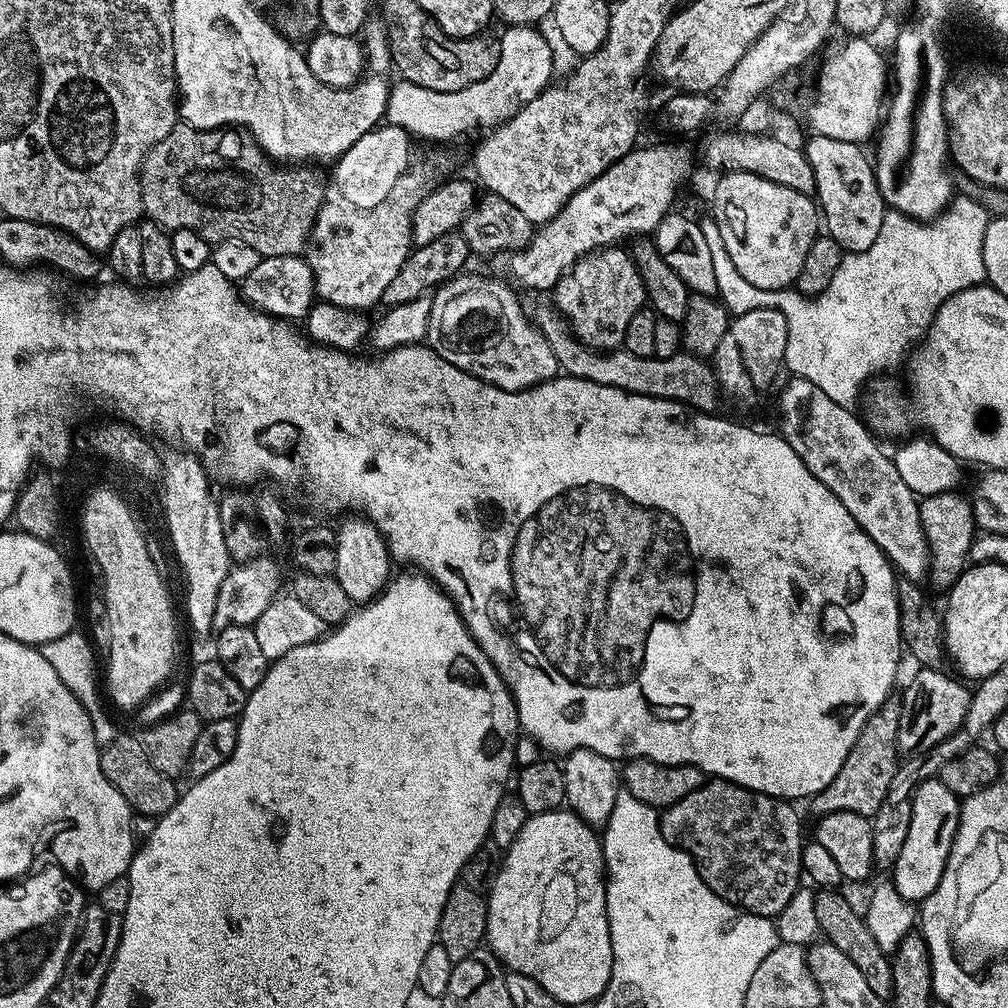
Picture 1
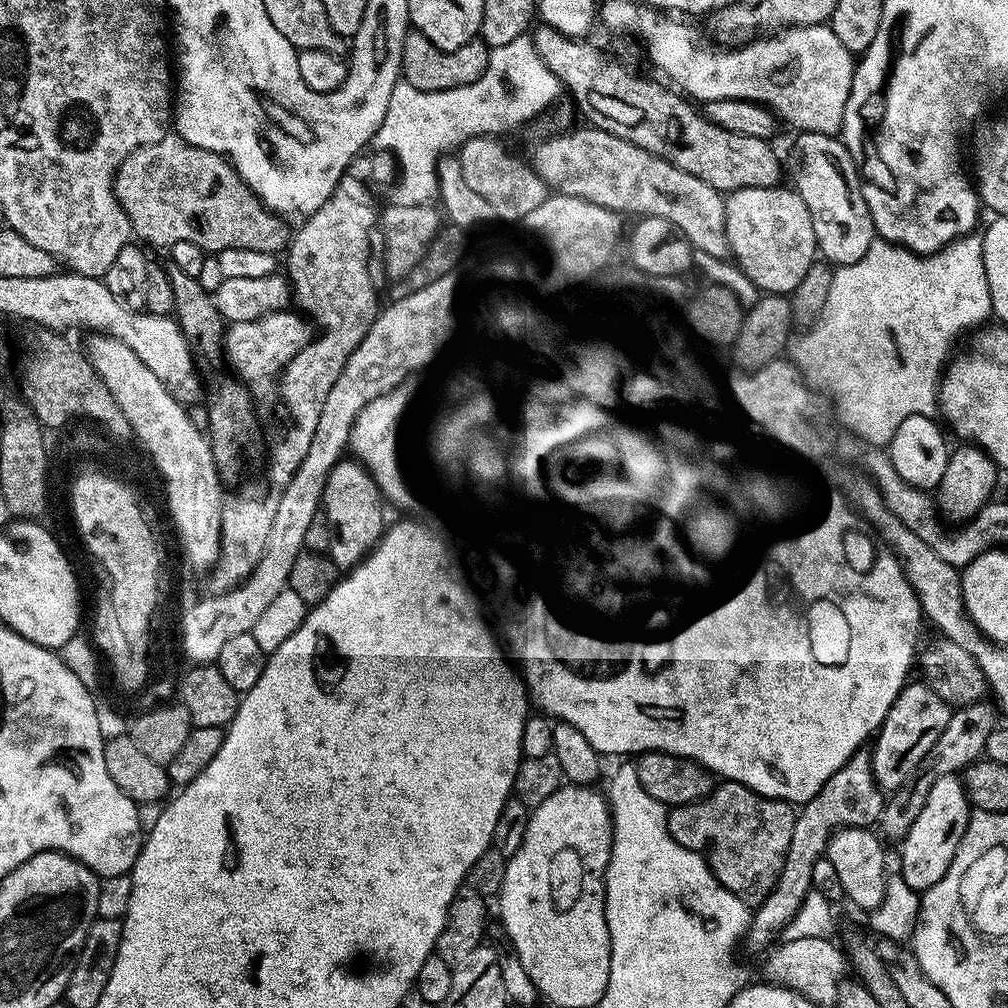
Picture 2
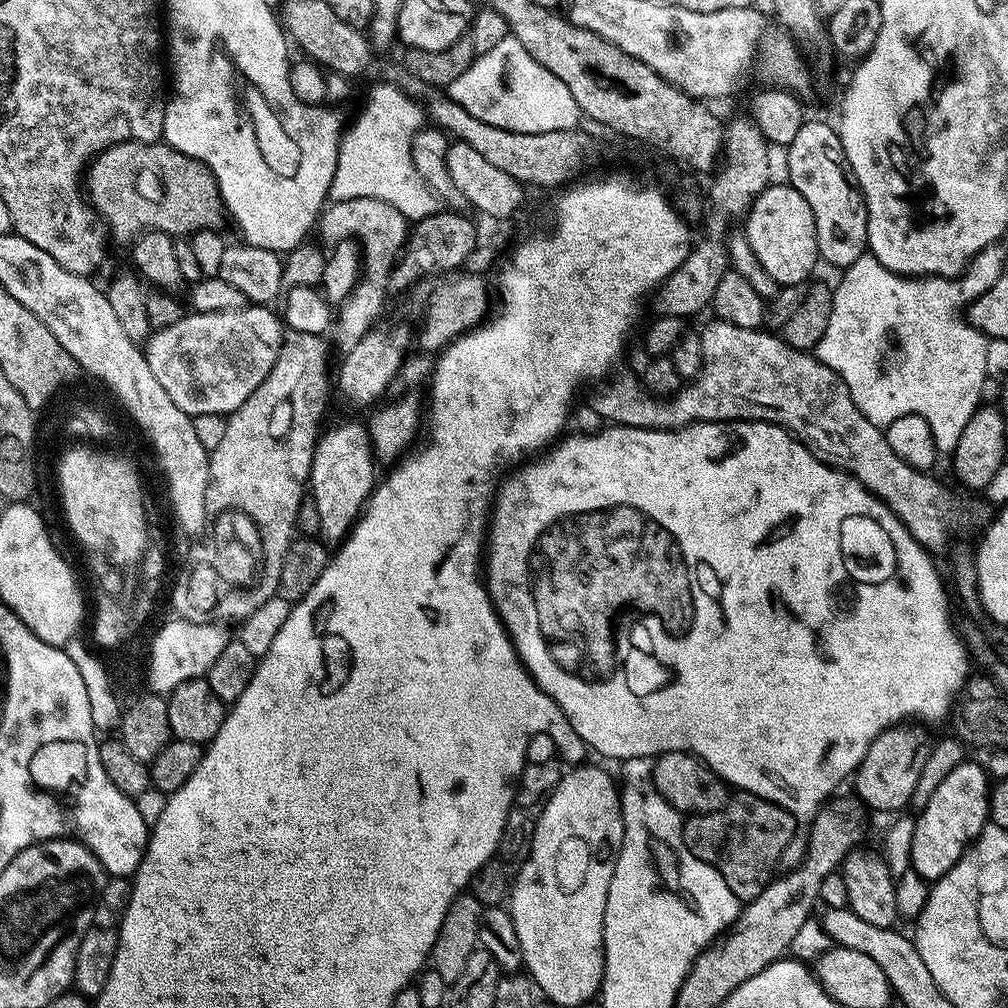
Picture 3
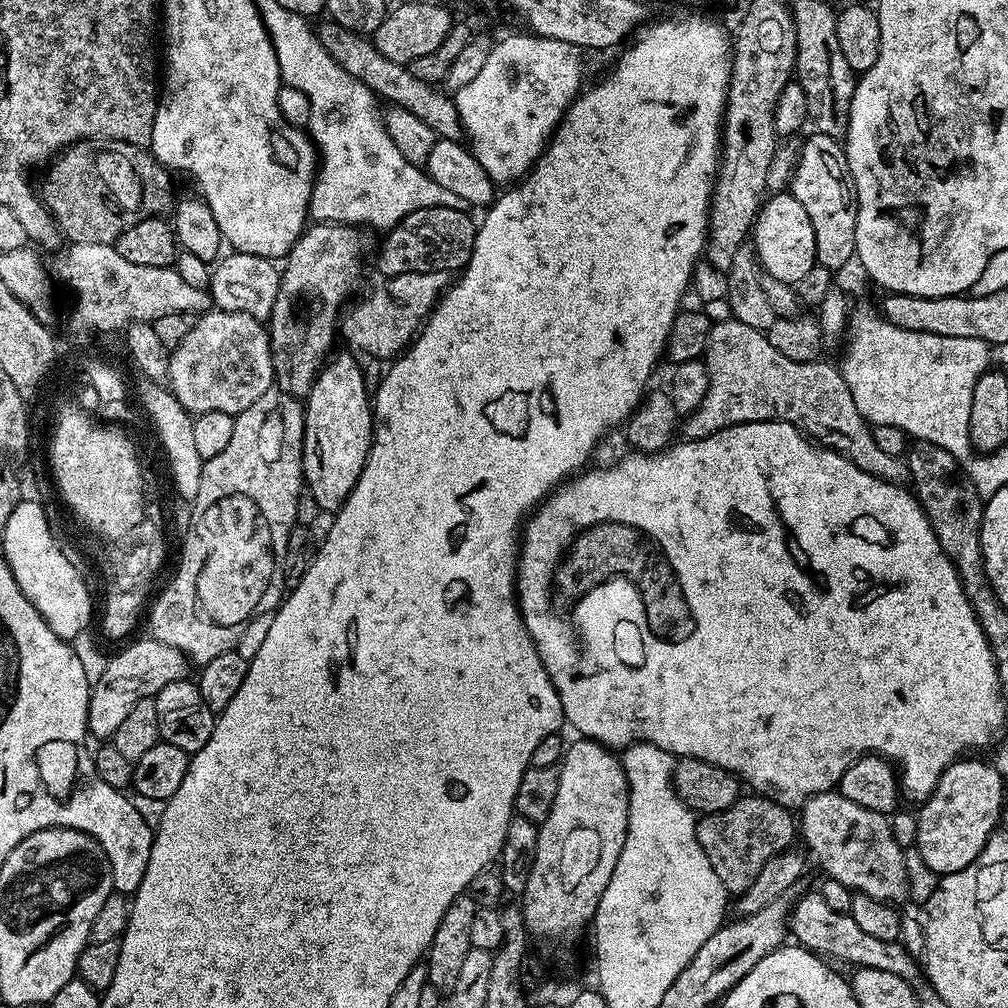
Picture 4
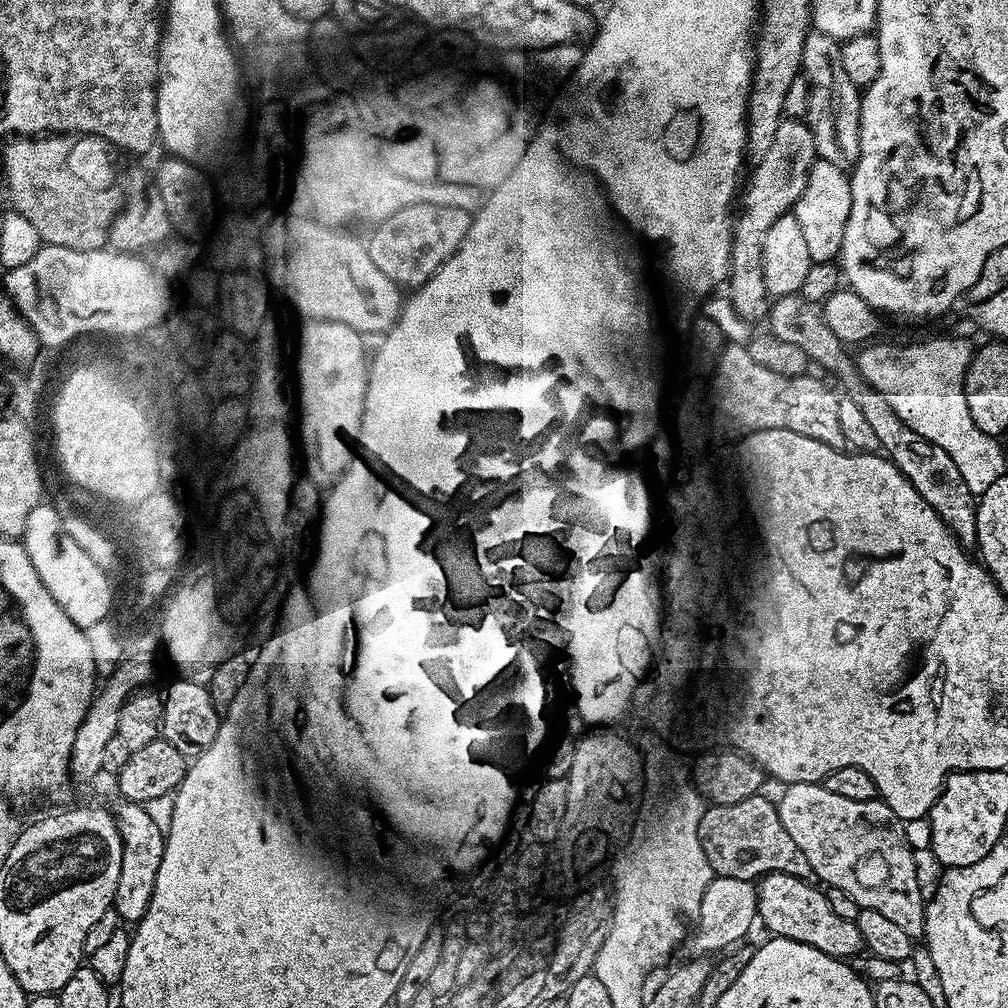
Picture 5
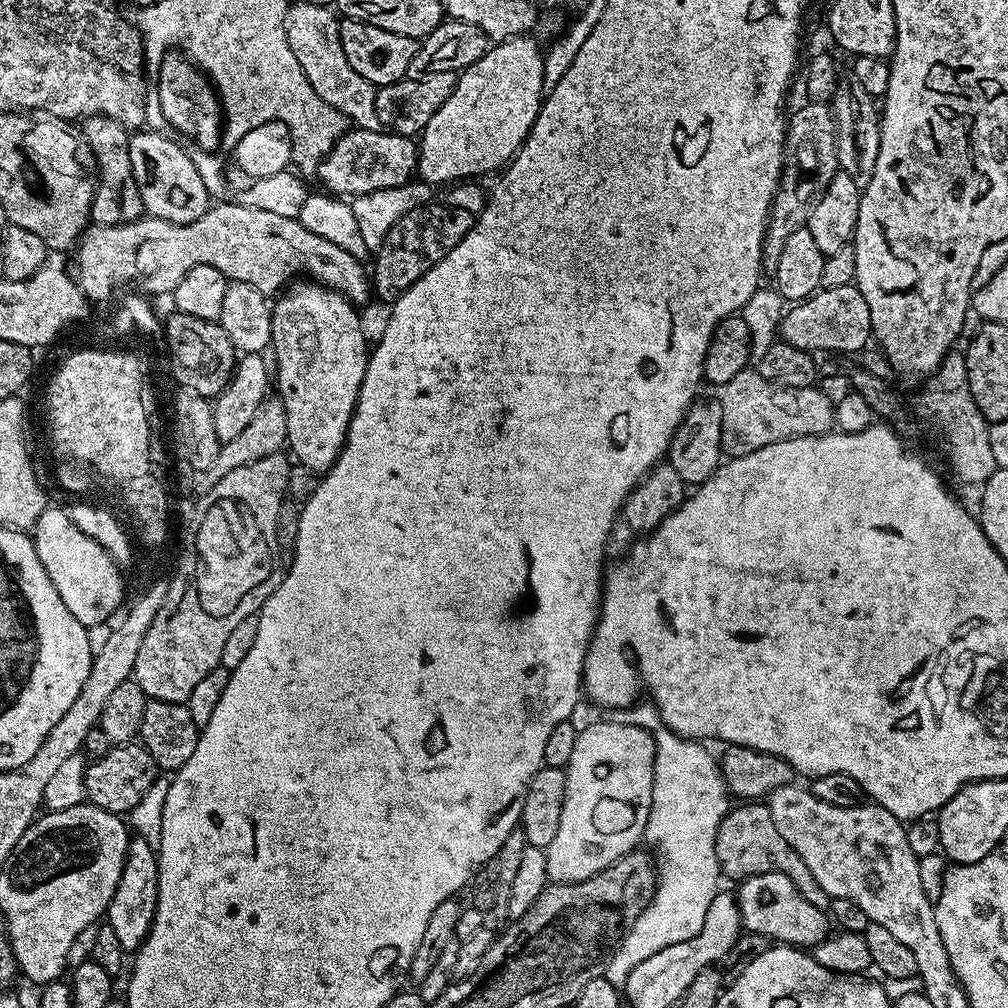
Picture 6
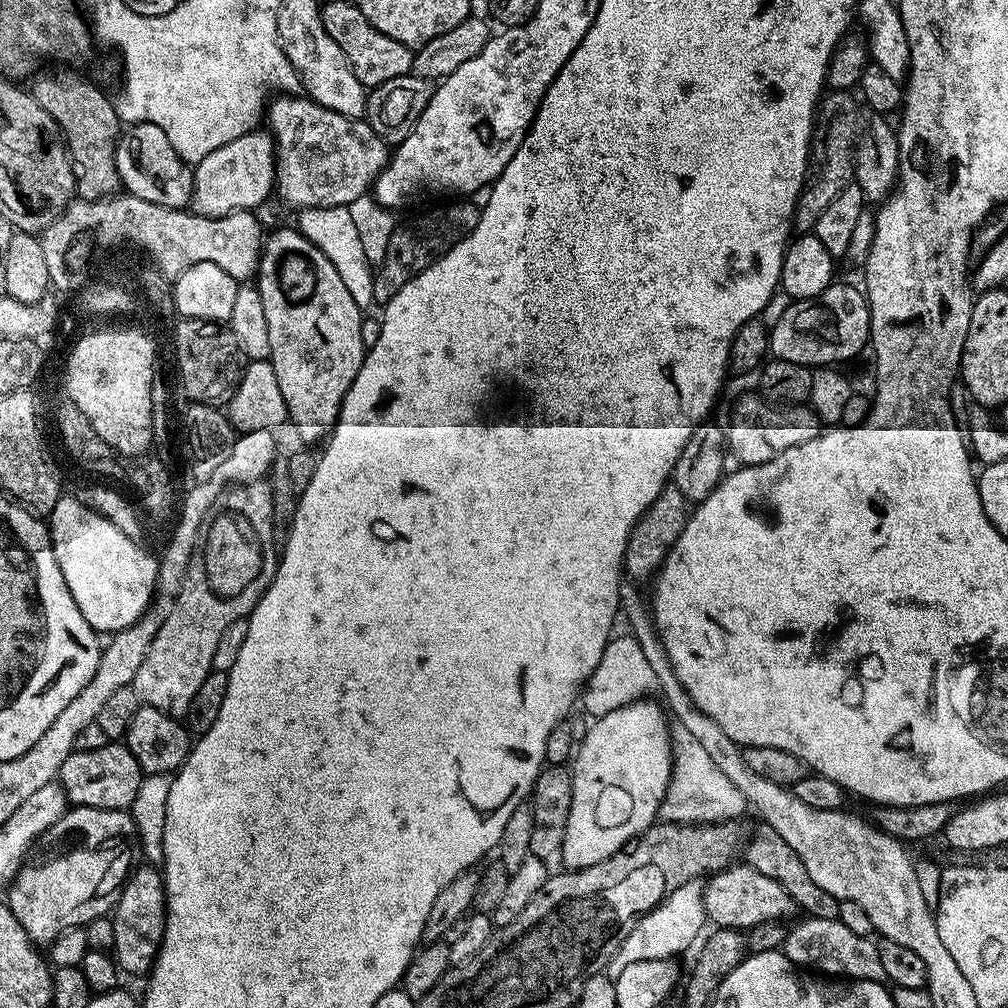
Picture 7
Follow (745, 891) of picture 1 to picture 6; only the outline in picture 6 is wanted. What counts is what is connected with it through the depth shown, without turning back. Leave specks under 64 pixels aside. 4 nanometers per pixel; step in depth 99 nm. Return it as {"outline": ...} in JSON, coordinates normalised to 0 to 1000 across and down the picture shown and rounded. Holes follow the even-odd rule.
{"outline":[[[734,796],[723,801],[722,807],[716,812],[710,828],[710,850],[714,856],[714,864],[719,870],[722,869],[727,875],[742,873],[752,867],[764,867],[775,865],[780,867],[792,879],[796,891],[800,895],[808,895],[808,899],[820,902],[823,890],[815,879],[812,879],[808,867],[800,860],[800,855],[792,851],[792,847],[776,831],[772,819],[768,819],[768,811],[764,808],[761,797],[758,796]]]}

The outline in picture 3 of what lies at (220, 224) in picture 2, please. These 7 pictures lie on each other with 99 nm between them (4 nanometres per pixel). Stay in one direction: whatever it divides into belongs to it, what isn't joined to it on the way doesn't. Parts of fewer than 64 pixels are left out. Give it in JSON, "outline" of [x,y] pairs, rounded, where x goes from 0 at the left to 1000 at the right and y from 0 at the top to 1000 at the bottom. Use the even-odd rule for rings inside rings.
{"outline":[[[126,139],[120,143],[109,145],[104,151],[99,151],[85,168],[85,194],[91,205],[95,207],[95,211],[98,212],[99,217],[103,219],[110,237],[114,239],[114,241],[116,238],[117,241],[124,242],[124,244],[130,243],[140,231],[165,230],[172,236],[183,236],[188,232],[202,232],[207,228],[217,227],[219,225],[217,222],[220,220],[223,221],[224,218],[222,201],[218,195],[218,189],[216,188],[214,178],[212,177],[210,170],[208,170],[200,161],[196,161],[192,157],[188,157],[177,149],[173,149],[168,143],[162,141],[141,143],[138,139]]]}

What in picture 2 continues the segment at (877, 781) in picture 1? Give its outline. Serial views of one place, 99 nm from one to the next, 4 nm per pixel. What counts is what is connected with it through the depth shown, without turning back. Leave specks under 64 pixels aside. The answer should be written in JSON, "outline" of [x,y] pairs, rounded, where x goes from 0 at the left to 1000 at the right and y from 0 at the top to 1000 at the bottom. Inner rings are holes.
{"outline":[[[857,744],[851,745],[841,753],[839,760],[835,760],[835,764],[831,764],[831,768],[821,773],[809,792],[793,803],[776,867],[766,886],[745,906],[740,937],[757,945],[777,926],[778,920],[788,911],[797,892],[806,883],[808,859],[820,846],[823,831],[832,821],[865,821],[878,804],[879,790],[865,767],[864,749]]]}

